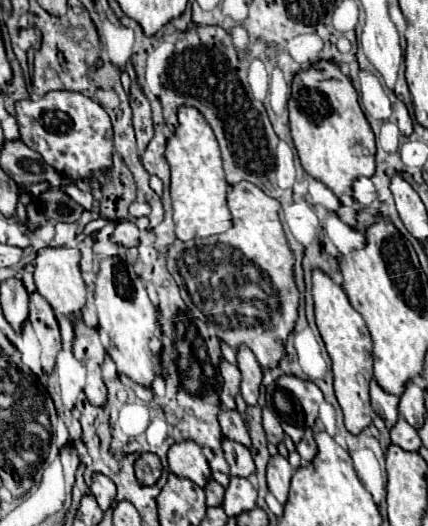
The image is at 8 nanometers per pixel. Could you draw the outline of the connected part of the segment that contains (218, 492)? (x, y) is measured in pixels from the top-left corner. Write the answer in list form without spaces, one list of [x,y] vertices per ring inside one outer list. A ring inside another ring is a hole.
[[[209,480],[203,490],[205,490],[205,496],[207,496],[207,506],[221,506],[225,490],[223,490],[223,486],[219,482]]]

